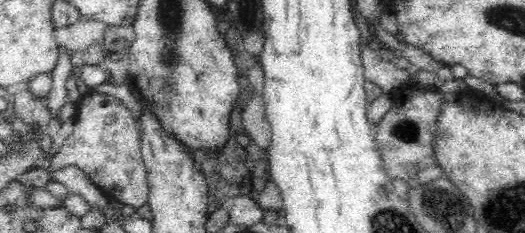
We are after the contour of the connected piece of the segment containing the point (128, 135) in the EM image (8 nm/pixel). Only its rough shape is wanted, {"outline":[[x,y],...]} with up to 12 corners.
{"outline":[[93,91],[49,173],[75,165],[111,201],[148,204],[140,130]]}

